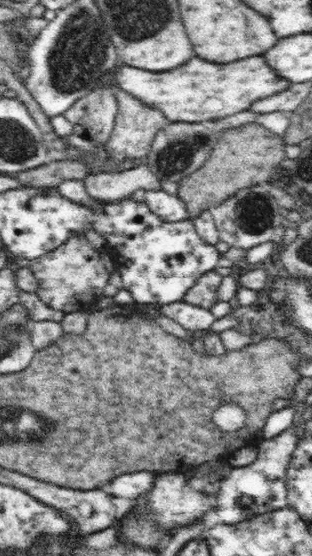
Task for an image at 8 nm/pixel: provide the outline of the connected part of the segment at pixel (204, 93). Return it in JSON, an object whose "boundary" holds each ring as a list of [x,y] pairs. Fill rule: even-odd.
{"boundary":[[[262,56],[244,58],[232,64],[214,64],[202,58],[190,60],[182,68],[174,68],[174,72],[142,72],[140,68],[122,66],[116,76],[118,87],[126,92],[134,92],[133,96],[146,100],[146,105],[162,108],[169,121],[200,123],[205,120],[216,121],[232,114],[246,110],[252,102],[260,98],[268,98],[278,94],[290,86],[288,80],[278,78],[264,62]]]}

